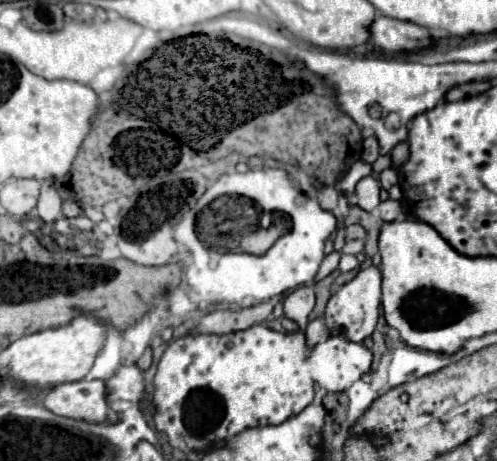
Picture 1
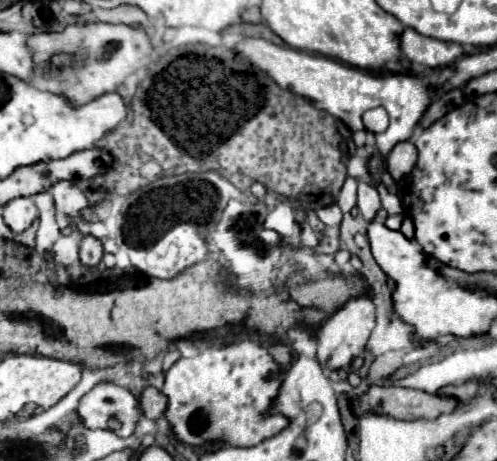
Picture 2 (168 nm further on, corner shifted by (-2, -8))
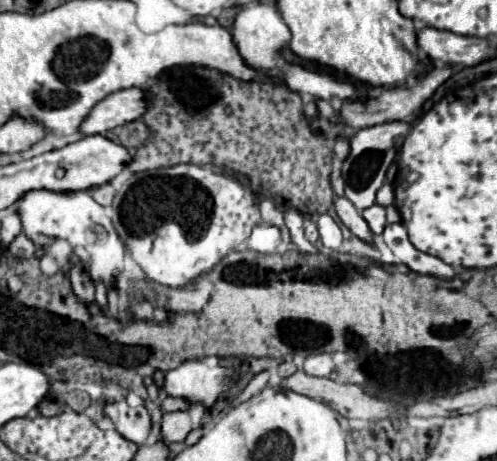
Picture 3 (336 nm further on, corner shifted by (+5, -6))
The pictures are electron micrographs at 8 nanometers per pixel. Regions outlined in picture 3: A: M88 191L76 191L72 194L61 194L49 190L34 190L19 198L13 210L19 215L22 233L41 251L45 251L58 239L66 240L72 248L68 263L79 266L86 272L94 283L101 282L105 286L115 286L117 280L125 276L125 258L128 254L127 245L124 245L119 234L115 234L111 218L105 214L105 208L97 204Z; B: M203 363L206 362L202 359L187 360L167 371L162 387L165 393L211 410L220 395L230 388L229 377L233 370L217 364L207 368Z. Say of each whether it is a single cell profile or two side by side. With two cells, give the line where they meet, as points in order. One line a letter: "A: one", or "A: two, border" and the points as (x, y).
A: one
B: one

